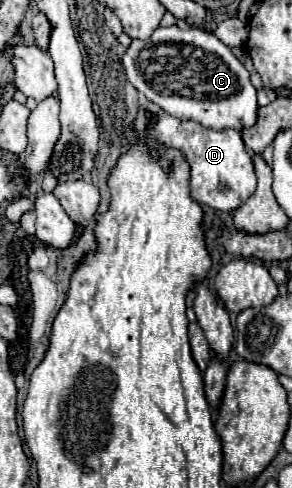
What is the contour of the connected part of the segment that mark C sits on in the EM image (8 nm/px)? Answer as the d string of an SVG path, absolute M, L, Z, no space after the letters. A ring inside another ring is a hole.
M177 25L157 27L149 39L131 41L123 57L123 67L129 81L135 81L133 87L137 91L141 91L149 101L157 103L165 113L177 119L189 119L215 131L243 131L247 127L253 127L257 121L257 91L249 81L249 71L241 65L241 61L231 53L227 45L223 45L213 33L207 33L199 27L185 31ZM179 77L201 79L201 95L177 95L177 91L181 89L181 85L177 83Z

